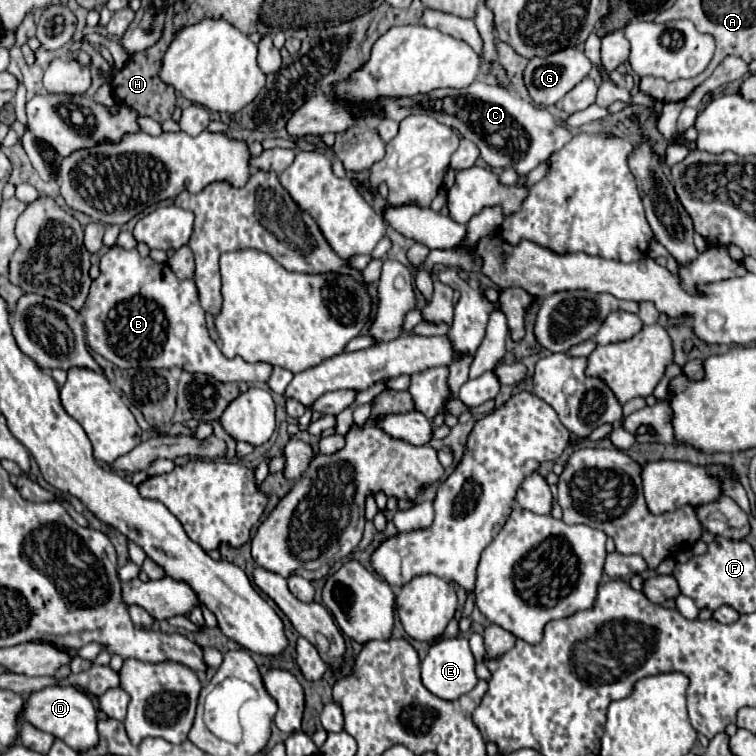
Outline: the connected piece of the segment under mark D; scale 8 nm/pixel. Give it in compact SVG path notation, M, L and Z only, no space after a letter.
M50 686L50 688L44 688L40 692L32 692L26 698L26 706L24 706L24 712L22 712L20 720L28 720L36 728L54 734L56 738L64 740L70 748L74 748L78 754L98 746L96 710L94 710L90 698L74 686L66 686L66 688Z

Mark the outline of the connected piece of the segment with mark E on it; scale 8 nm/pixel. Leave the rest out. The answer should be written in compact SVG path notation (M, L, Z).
M456 636L456 638L444 638L440 642L436 642L426 658L422 660L422 684L432 692L436 694L438 698L444 698L444 700L456 700L460 698L462 694L470 692L476 682L478 682L478 676L474 672L474 666L476 666L476 660L472 656L472 650L468 646L468 638L466 636Z

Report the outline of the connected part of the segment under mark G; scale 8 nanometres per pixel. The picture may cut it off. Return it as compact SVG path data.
M564 48L546 58L530 58L530 62L524 70L524 84L536 106L552 106L558 100L562 100L566 96L566 92L570 92L580 80L584 80L588 76L590 68L592 68L592 62L586 58L586 54L582 50Z

